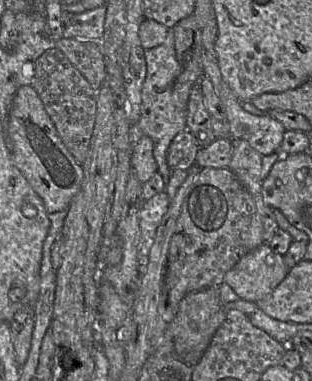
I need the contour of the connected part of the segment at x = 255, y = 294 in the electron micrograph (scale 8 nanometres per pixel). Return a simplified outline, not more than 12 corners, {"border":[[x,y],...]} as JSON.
{"border":[[263,243],[225,274],[240,299],[269,297],[289,270]]}

